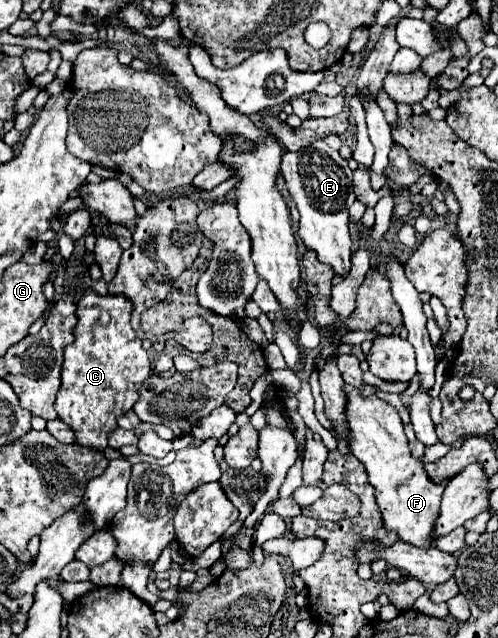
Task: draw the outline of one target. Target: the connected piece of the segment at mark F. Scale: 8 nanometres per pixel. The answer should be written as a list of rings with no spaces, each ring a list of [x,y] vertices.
[[[345,386],[347,392],[347,422],[351,428],[349,450],[351,454],[363,462],[369,482],[375,486],[377,504],[383,514],[383,526],[389,532],[395,532],[399,540],[409,542],[417,548],[433,546],[433,530],[439,518],[439,502],[441,494],[447,486],[445,482],[435,482],[425,474],[425,468],[419,460],[409,454],[409,442],[403,432],[403,422],[397,410],[377,398],[363,398],[357,388]]]

